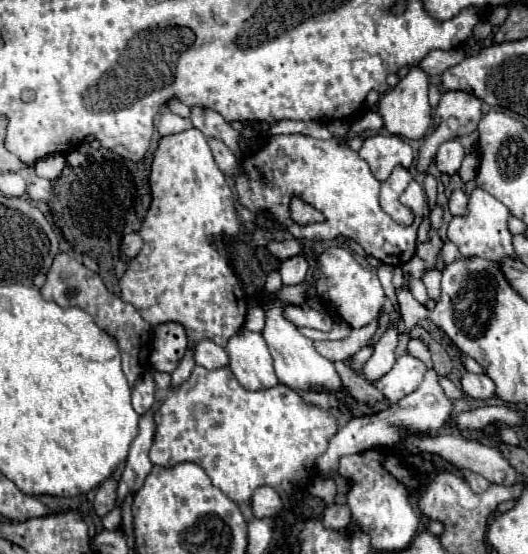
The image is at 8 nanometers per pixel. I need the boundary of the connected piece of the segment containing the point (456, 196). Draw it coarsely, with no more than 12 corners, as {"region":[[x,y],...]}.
{"region":[[455,190],[449,198],[449,212],[461,216],[467,212],[467,196]]}

